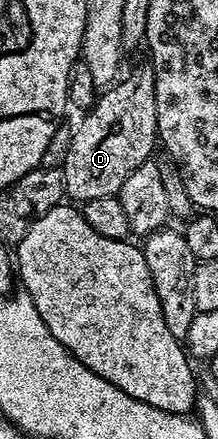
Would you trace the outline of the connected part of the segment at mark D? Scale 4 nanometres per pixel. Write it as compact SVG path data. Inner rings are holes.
M145 63L145 65L135 66L133 73L127 73L98 96L93 108L82 116L85 118L78 123L77 130L74 131L73 138L69 141L63 172L65 174L65 197L70 202L84 203L91 199L100 199L103 195L120 194L123 183L127 183L127 175L131 175L135 167L150 160L154 156L153 148L158 148L155 71L152 64Z

